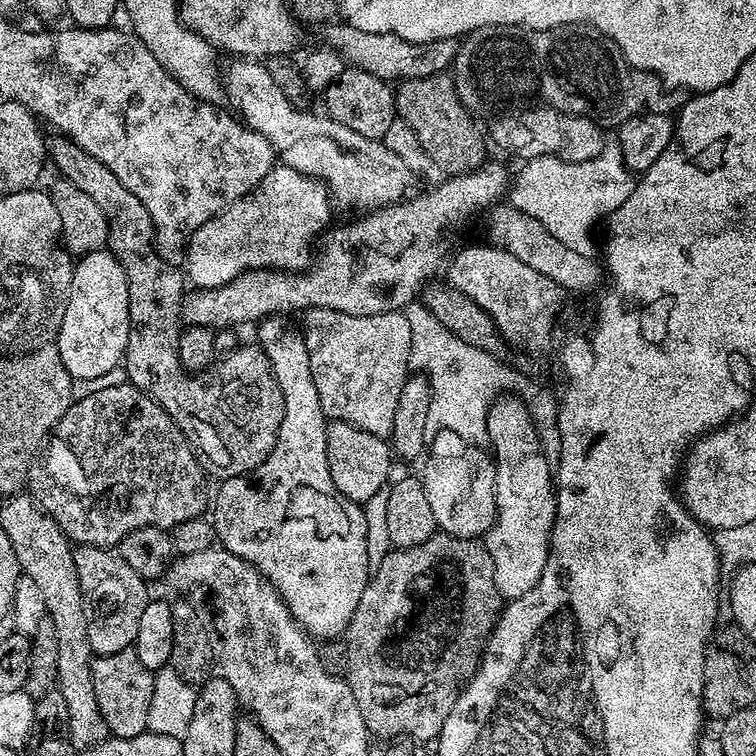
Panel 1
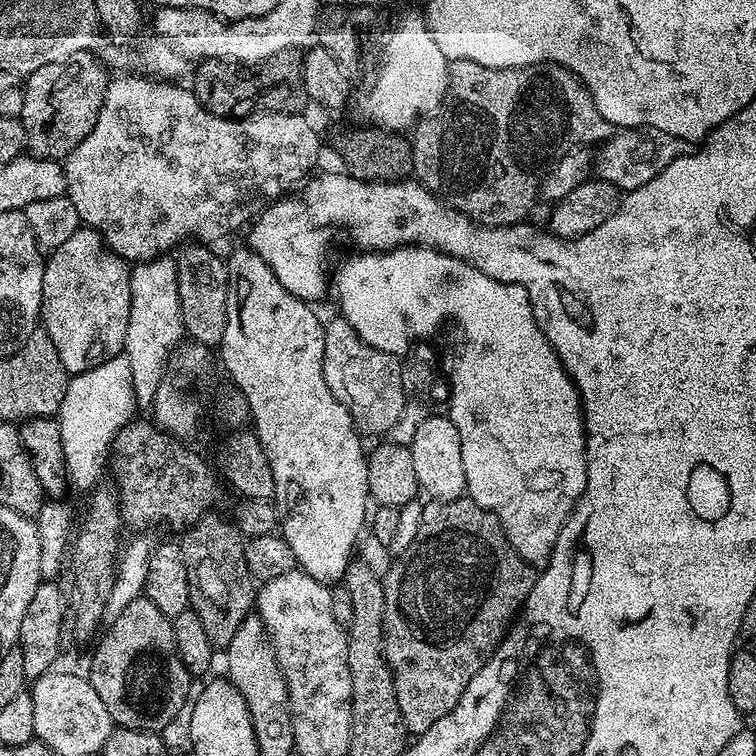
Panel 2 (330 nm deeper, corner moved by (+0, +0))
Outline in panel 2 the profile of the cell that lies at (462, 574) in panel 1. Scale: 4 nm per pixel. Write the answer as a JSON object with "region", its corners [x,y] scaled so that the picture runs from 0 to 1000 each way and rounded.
{"region":[[[618,659],[571,661],[562,665],[550,716],[536,728],[533,734],[525,734],[519,742],[521,743],[515,749],[513,758],[507,758],[505,762],[508,769],[508,869],[519,888],[526,939],[532,939],[536,964],[541,970],[554,971],[569,966],[569,960],[574,960],[579,950],[590,950],[590,944],[595,944],[601,934],[606,934],[616,907],[622,907],[622,897],[627,897],[627,892],[632,892],[632,886],[643,881],[643,876],[661,857],[661,851],[687,816],[693,798],[698,795],[698,787],[706,775],[712,757],[688,737],[685,728],[680,728],[680,722],[669,712],[667,697],[661,694],[653,679]]]}

